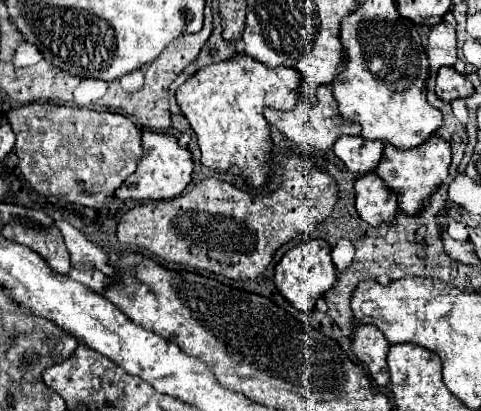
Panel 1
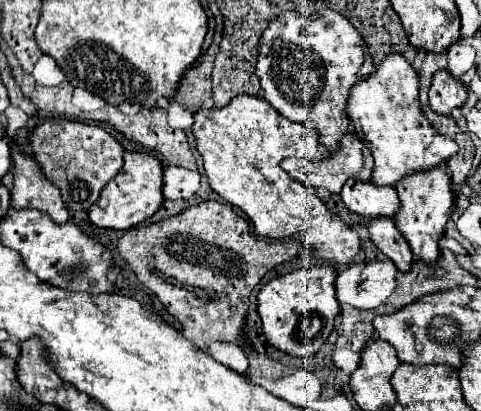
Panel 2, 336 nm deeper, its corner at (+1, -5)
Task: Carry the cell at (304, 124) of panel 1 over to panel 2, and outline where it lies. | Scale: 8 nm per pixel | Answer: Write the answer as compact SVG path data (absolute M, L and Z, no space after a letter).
M348 133L342 137L340 141L340 149L334 157L328 157L320 163L308 163L308 161L302 161L302 159L294 159L294 157L288 157L282 161L282 169L294 177L296 181L300 181L302 185L306 187L314 187L314 189L326 189L330 193L340 193L342 191L342 185L354 177L354 179L360 179L360 181L370 181L372 179L372 155L370 151L354 137L354 133Z

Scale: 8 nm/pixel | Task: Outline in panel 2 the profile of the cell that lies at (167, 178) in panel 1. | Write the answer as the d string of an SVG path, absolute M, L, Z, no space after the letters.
M126 151L122 155L122 159L124 159L122 171L118 173L118 177L110 179L110 183L102 189L98 201L88 211L88 219L96 227L126 231L126 229L146 221L148 217L152 217L164 203L164 197L162 197L162 173L164 173L162 163L150 153Z

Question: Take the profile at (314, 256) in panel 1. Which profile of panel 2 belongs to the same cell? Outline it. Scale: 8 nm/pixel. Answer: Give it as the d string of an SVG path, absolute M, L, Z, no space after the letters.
M314 265L268 281L258 293L258 315L268 343L294 357L314 357L332 333L334 319L340 313L334 281L336 269L332 265Z

